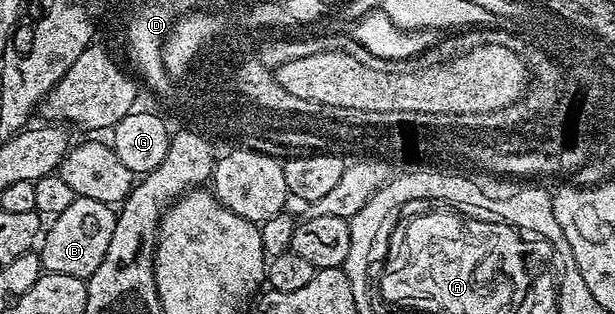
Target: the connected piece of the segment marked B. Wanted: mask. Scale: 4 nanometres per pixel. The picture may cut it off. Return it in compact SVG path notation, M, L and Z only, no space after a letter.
M75 197L74 203L67 210L52 219L41 239L40 257L43 271L60 276L76 276L83 280L90 278L92 272L100 268L100 260L104 260L108 252L117 219L115 207L111 203Z

